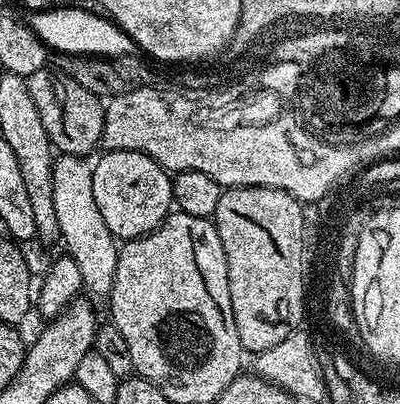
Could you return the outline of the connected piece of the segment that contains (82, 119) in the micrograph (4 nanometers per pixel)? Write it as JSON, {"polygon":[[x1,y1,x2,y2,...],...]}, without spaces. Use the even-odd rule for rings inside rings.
{"polygon":[[55,68,38,70,26,79,29,96,33,96,33,104,41,115,41,124,45,124,52,147,59,154,90,155,90,150,102,143,105,133,103,125,107,118,103,115,104,99,89,92,89,88,81,88,77,80]]}

